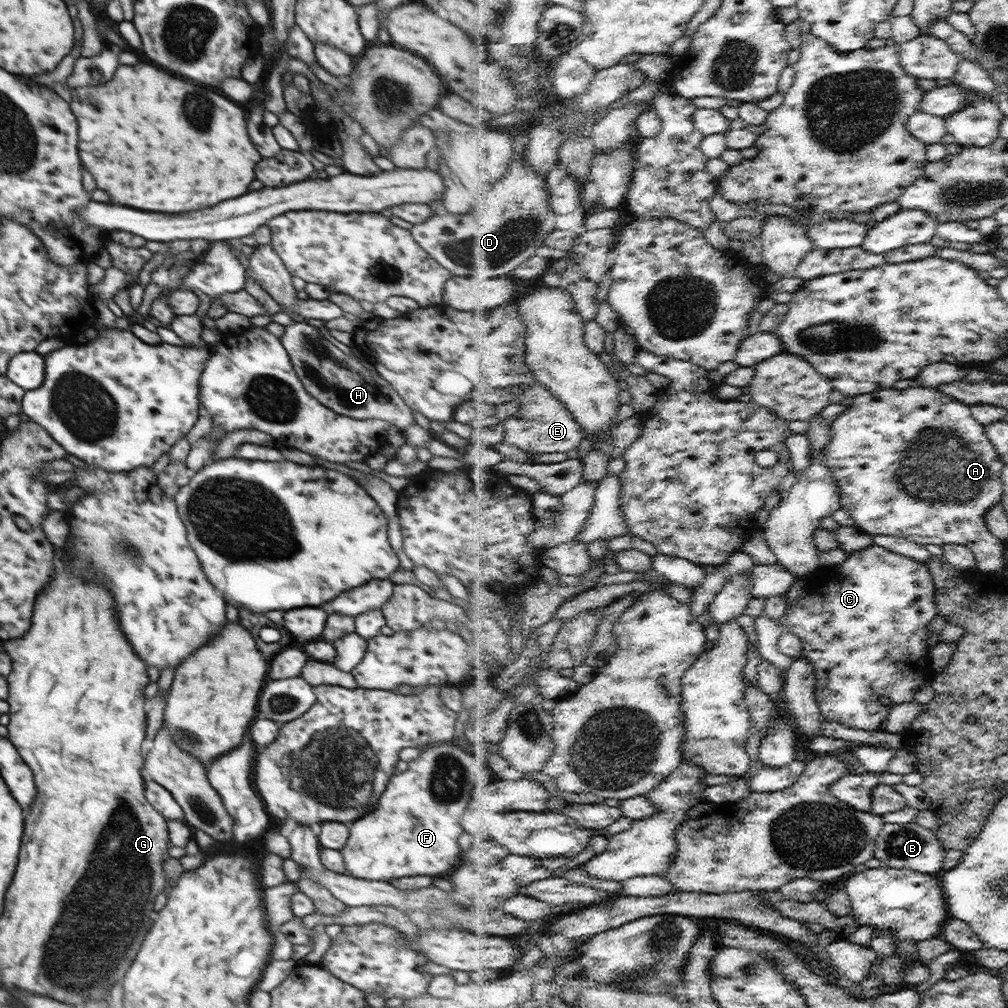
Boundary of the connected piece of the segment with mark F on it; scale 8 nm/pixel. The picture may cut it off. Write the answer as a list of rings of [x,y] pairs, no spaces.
[[[461,739],[428,745],[421,749],[419,757],[407,763],[406,771],[390,777],[374,809],[348,825],[349,837],[340,850],[346,863],[344,874],[373,881],[407,876],[443,876],[461,862],[467,840],[461,818],[468,810],[471,792],[474,787],[492,786],[492,782],[496,782],[488,753],[479,745]]]

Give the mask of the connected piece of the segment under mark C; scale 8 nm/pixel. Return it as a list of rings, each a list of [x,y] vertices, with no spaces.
[[[875,544],[866,550],[848,554],[847,560],[841,565],[836,567],[821,566],[818,571],[804,577],[804,579],[808,580],[808,593],[796,605],[790,606],[784,621],[787,624],[788,631],[801,636],[804,642],[803,656],[808,658],[816,668],[816,676],[818,676],[816,696],[826,720],[848,724],[848,726],[860,730],[876,731],[882,729],[892,709],[896,706],[916,701],[918,690],[922,688],[922,684],[926,684],[926,678],[928,678],[926,674],[930,670],[930,666],[928,666],[930,662],[928,662],[928,644],[926,644],[926,640],[934,638],[934,636],[930,636],[928,624],[937,615],[937,587],[932,574],[929,572],[929,566],[916,560],[916,558],[892,552],[892,550],[884,548],[884,546]]]

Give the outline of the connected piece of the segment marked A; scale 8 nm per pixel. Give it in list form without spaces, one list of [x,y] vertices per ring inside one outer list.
[[[908,387],[898,390],[896,388],[880,389],[865,395],[854,397],[853,403],[840,414],[833,422],[833,442],[827,451],[827,464],[842,486],[843,500],[842,506],[848,510],[854,518],[856,525],[870,534],[888,534],[890,536],[902,536],[921,545],[938,544],[964,544],[972,550],[975,556],[976,570],[982,573],[992,573],[1002,575],[1005,569],[1004,552],[1006,546],[994,536],[987,527],[986,512],[994,504],[1001,502],[1003,498],[1003,485],[1001,482],[1002,469],[1005,462],[1001,460],[996,448],[990,443],[983,426],[973,417],[970,405],[964,404],[948,393],[940,392],[932,387]]]

